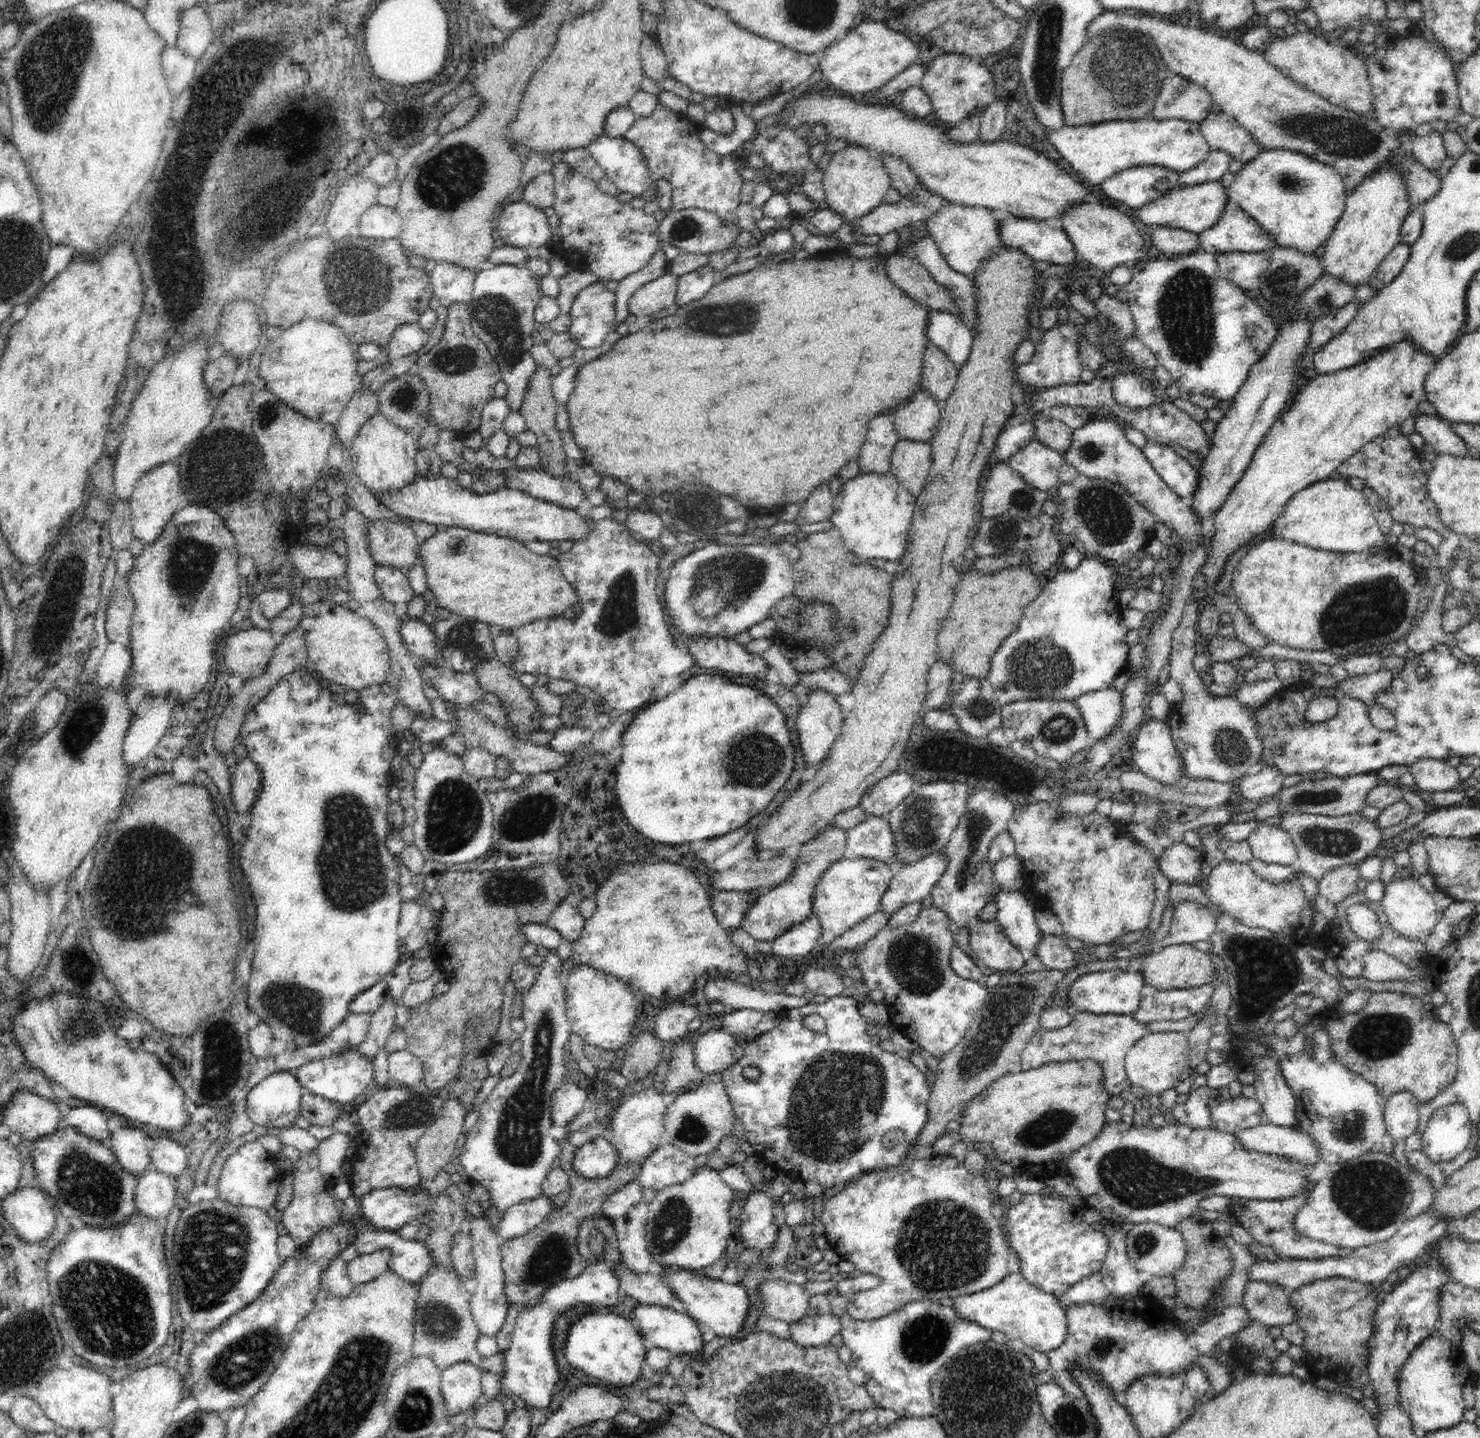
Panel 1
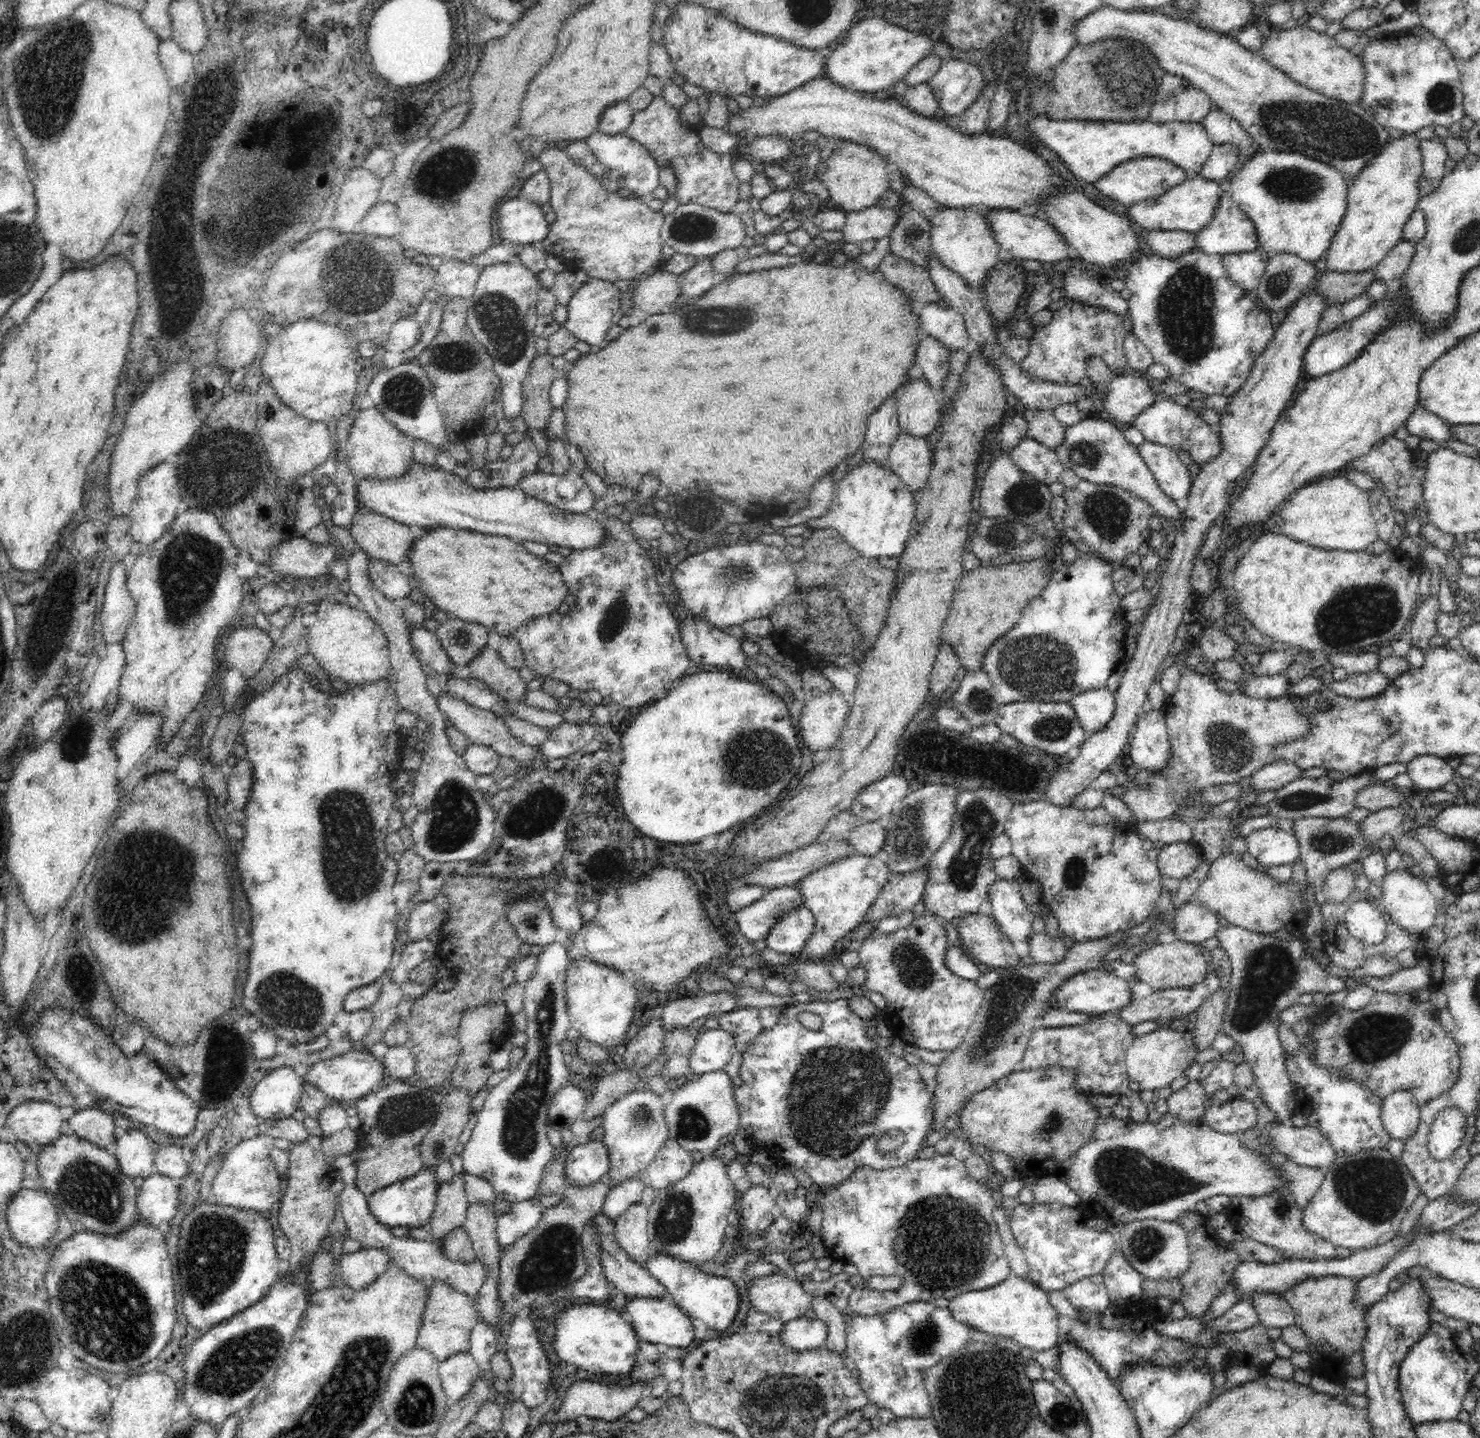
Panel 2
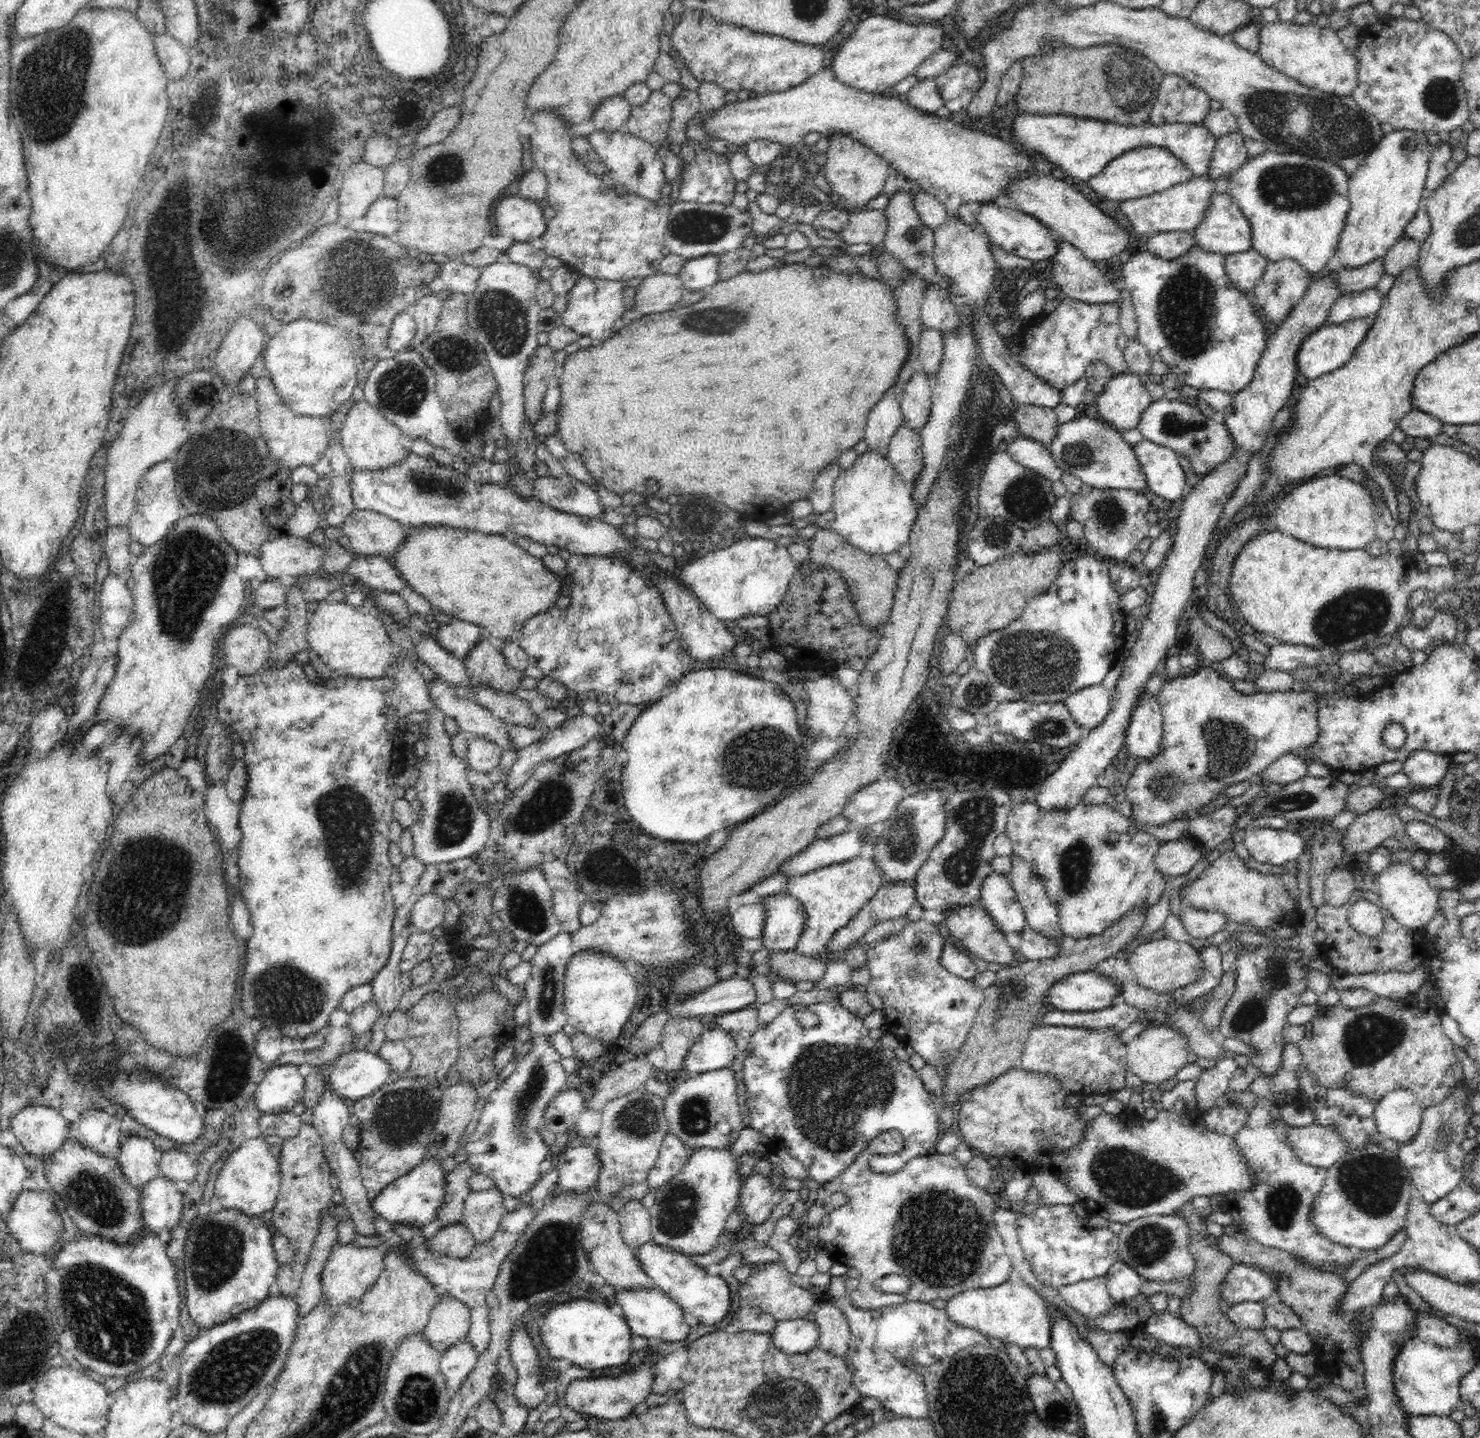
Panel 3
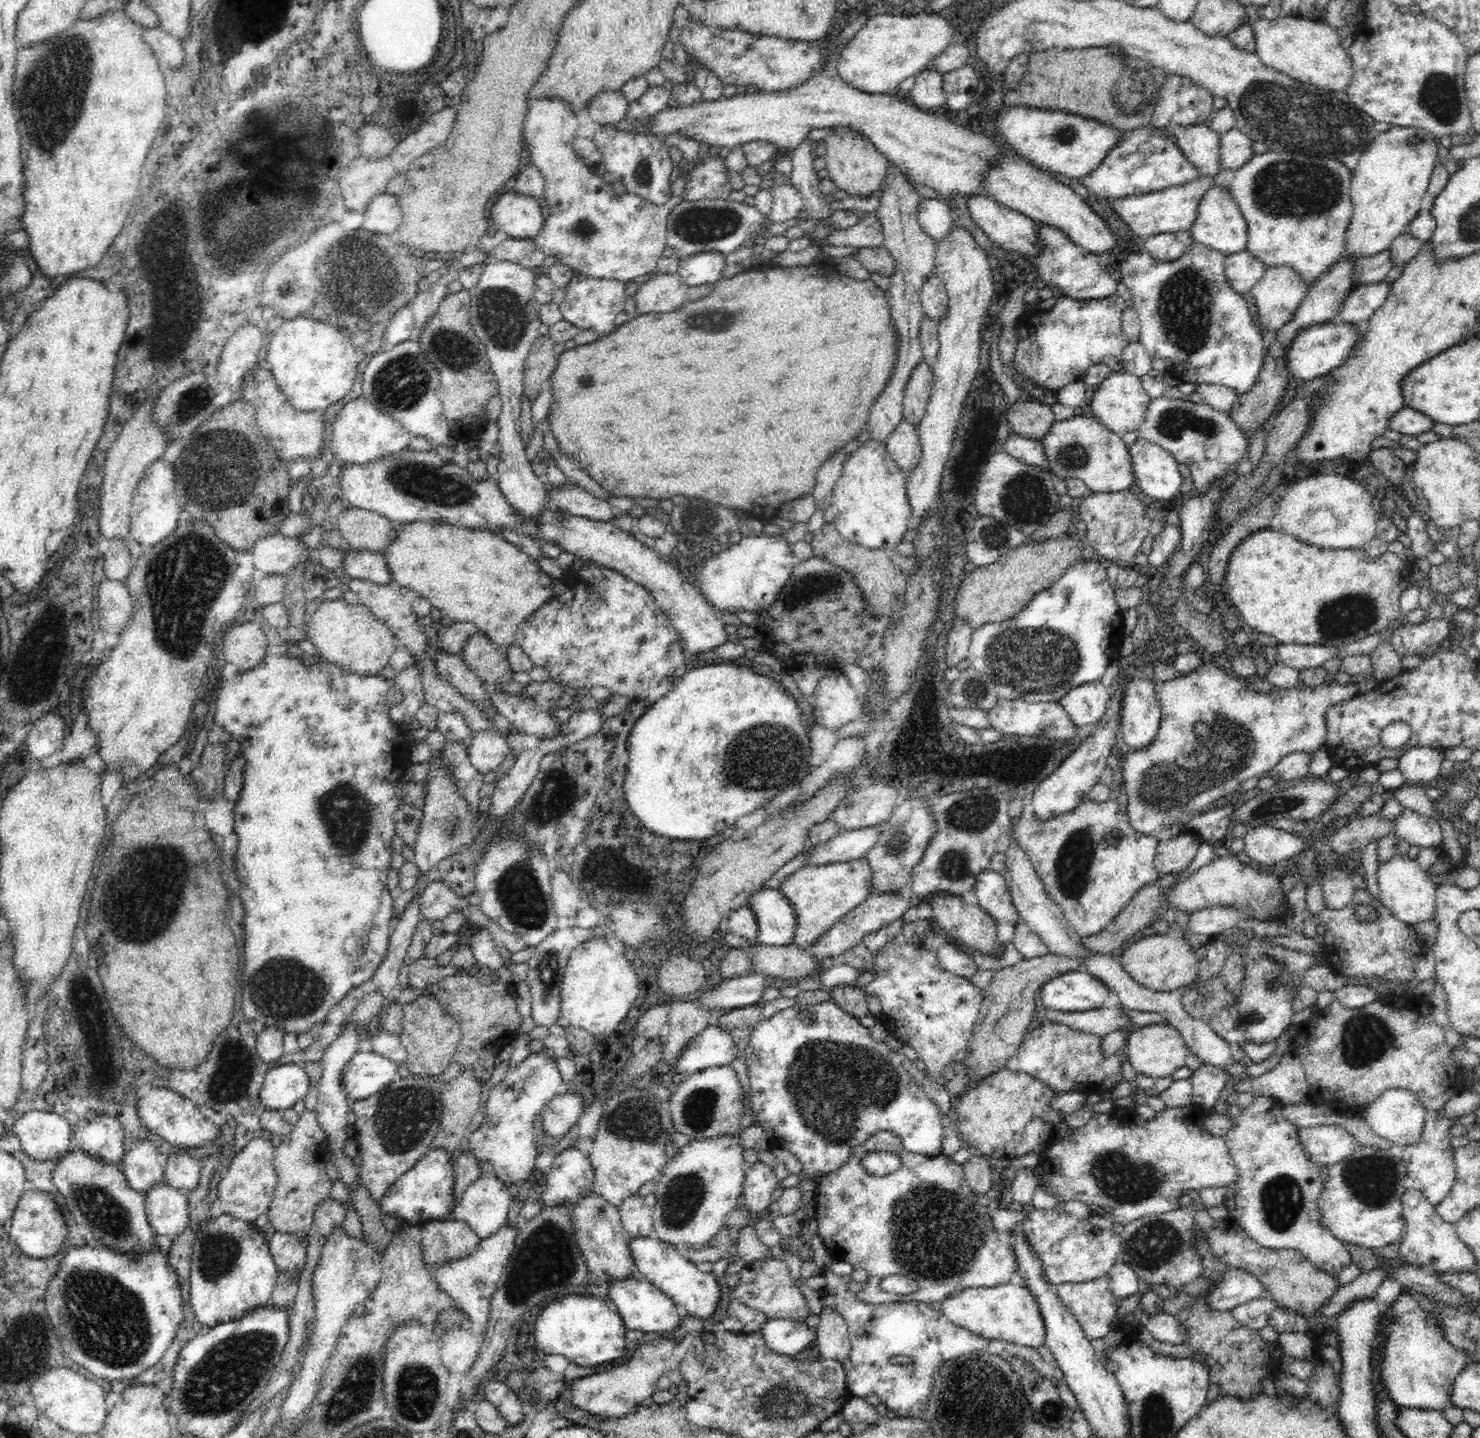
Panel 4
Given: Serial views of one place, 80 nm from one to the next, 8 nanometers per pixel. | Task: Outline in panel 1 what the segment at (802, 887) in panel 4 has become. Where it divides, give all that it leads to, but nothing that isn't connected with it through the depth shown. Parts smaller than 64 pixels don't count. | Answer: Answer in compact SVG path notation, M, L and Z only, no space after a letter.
M842 857L831 867L824 869L816 881L812 895L812 912L819 918L821 926L821 935L814 952L820 953L820 948L834 942L844 932L854 928L865 918L878 911L882 895L894 875L895 868L890 864L865 858L847 859Z

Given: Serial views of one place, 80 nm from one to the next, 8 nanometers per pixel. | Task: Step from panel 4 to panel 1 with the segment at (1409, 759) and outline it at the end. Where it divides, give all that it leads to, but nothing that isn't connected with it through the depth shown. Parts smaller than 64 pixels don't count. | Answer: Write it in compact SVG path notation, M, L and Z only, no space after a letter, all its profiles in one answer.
M1425 758L1410 765L1410 774L1414 779L1415 789L1429 790L1431 793L1452 790L1462 782L1457 768L1452 768L1447 761Z

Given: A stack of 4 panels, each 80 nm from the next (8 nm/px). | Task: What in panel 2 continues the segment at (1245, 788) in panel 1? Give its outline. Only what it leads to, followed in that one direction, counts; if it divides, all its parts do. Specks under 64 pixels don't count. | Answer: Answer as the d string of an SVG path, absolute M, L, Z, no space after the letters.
M1276 760L1252 774L1251 788L1258 794L1266 790L1276 790L1298 779L1302 772L1292 762Z

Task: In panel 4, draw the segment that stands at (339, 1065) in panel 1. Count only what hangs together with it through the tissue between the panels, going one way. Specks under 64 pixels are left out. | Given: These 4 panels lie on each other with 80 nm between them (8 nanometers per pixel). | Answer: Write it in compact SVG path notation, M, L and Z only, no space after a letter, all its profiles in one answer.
M364 1047L347 1062L340 1083L350 1101L365 1100L394 1081L398 1065Z

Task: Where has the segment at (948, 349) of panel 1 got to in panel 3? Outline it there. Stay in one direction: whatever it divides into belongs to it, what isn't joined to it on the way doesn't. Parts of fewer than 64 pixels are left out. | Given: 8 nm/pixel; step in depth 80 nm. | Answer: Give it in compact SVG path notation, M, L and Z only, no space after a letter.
M936 281L930 283L923 291L920 321L922 326L930 327L942 333L953 333L960 324L951 296L940 289Z

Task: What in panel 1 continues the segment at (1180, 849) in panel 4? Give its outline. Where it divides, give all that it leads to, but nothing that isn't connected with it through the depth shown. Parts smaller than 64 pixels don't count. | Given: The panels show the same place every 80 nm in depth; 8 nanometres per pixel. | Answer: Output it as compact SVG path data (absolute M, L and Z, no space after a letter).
M1182 841L1165 845L1159 858L1162 874L1178 884L1194 884L1201 874L1202 865L1201 850L1192 848Z

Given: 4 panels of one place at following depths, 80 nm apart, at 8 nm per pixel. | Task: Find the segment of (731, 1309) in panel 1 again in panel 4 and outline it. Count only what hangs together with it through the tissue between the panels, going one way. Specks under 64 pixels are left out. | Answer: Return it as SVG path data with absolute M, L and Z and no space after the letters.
M657 1236L636 1237L629 1240L630 1251L635 1261L636 1271L640 1272L658 1290L661 1290L673 1302L682 1304L690 1316L702 1318L709 1324L710 1317L720 1300L720 1287L713 1273L700 1271L696 1264L686 1258L680 1247L662 1241Z

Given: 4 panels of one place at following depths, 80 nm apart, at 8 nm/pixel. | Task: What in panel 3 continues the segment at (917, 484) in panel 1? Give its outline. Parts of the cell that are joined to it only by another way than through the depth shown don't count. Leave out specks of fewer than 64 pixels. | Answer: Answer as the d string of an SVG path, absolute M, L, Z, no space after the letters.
M903 424L892 435L887 449L888 461L906 483L913 484L923 467L921 436Z

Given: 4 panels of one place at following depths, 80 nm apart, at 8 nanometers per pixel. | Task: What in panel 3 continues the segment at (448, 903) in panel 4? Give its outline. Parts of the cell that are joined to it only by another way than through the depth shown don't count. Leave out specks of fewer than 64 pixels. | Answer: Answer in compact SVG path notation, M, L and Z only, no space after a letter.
M426 893L416 899L408 916L410 932L428 931L430 933L444 920L446 897L436 893Z

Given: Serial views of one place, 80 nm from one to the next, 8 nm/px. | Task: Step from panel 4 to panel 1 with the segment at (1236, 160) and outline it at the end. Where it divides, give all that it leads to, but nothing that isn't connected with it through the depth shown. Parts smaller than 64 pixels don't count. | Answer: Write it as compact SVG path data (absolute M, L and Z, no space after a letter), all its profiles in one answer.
M1211 150L1206 156L1206 160L1191 168L1186 172L1180 173L1178 185L1195 185L1212 181L1220 181L1222 176L1228 172L1232 162L1232 155L1220 150Z

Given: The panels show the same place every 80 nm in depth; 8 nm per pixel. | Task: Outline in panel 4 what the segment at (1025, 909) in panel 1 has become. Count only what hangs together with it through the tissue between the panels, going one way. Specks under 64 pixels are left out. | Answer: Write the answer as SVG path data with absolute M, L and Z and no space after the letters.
M988 868L979 872L975 878L973 891L978 898L978 905L984 912L992 915L996 922L1006 922L1014 927L1020 921L1018 911L1011 904L1011 894L1003 873Z

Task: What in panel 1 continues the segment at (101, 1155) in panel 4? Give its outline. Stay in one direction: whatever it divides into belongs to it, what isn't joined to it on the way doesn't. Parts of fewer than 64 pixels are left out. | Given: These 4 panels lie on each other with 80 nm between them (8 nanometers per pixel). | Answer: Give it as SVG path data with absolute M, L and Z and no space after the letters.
M92 1106L74 1108L67 1115L60 1116L60 1126L77 1128L88 1138L109 1143L111 1130L108 1128L108 1116Z

